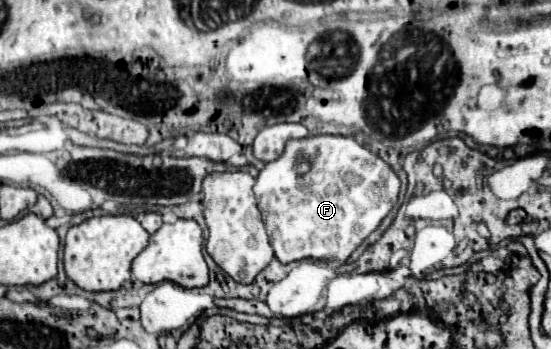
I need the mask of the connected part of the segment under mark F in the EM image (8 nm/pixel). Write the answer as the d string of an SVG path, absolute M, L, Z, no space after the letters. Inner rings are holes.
M306 136L300 140L290 140L280 158L268 162L254 184L254 194L258 198L258 210L262 214L270 246L274 248L276 258L282 264L314 258L328 260L336 258L346 262L346 258L360 246L360 242L372 234L384 216L394 208L398 200L400 180L394 170L380 160L380 156L372 154L368 148L360 146L350 136ZM306 152L312 154L312 170L306 176L296 172L296 154Z

